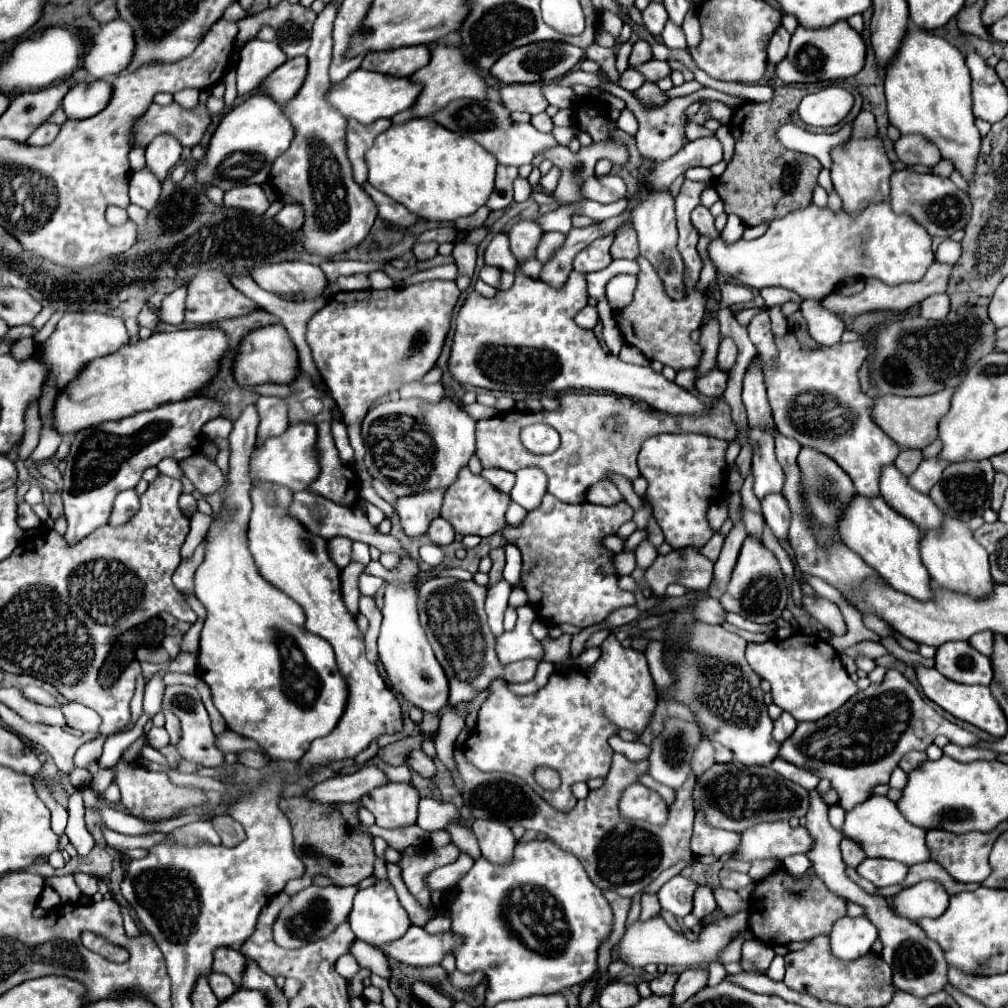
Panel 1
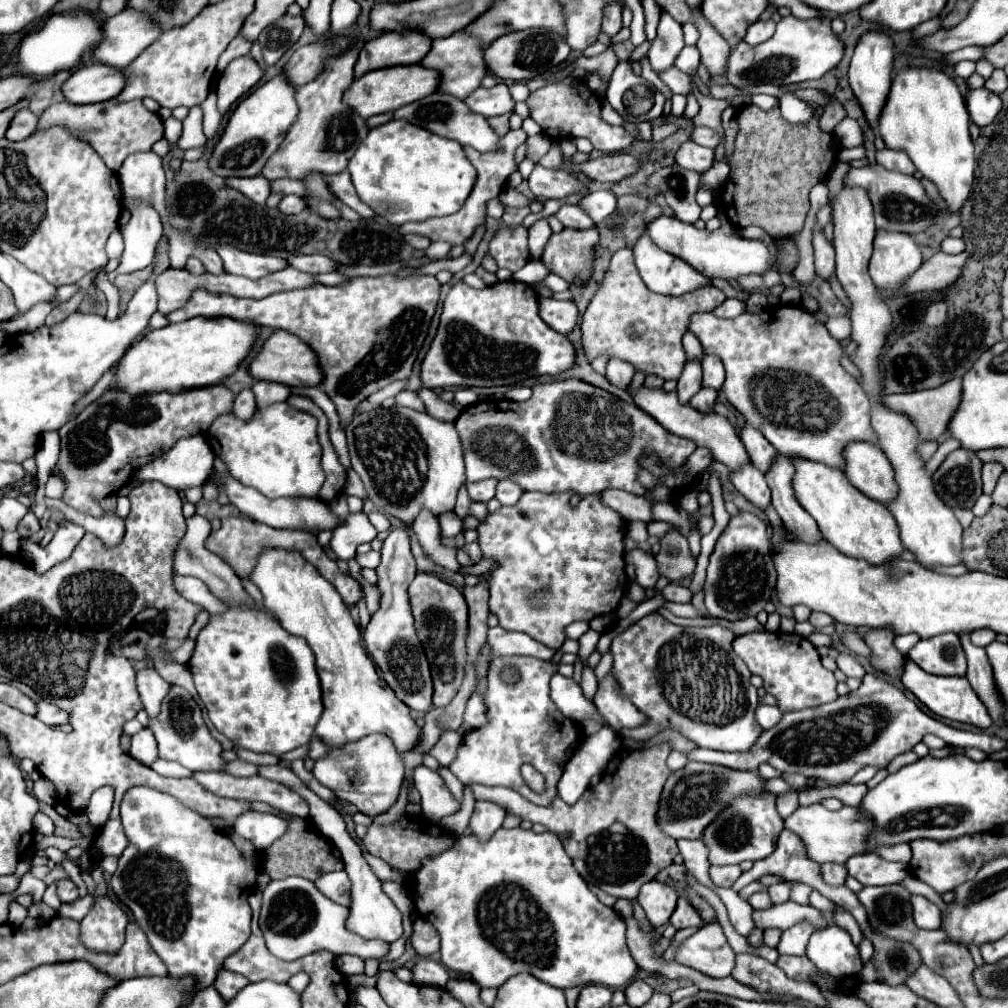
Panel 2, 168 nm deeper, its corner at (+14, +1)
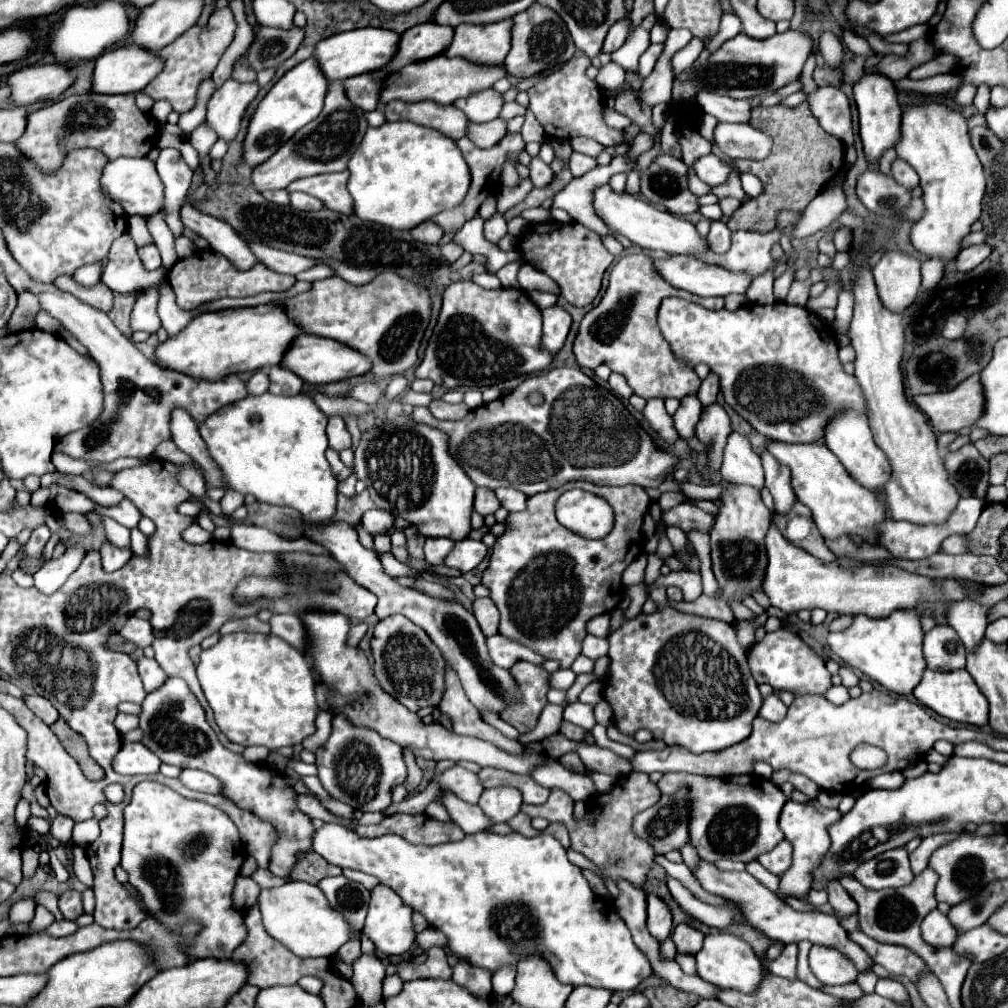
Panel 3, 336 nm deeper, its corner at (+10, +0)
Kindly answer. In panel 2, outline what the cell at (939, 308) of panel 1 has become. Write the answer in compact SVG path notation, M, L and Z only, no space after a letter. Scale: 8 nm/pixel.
M936 301L926 309L924 323L928 327L942 327L946 323L946 319L948 319L948 307L944 301Z

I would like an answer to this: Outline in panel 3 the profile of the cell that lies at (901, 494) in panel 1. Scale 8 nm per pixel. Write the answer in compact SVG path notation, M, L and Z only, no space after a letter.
M846 412L840 414L832 420L832 424L828 424L826 428L826 446L840 458L840 462L844 464L844 468L848 470L848 474L864 488L872 490L872 492L880 492L886 482L892 476L892 468L888 462L888 456L884 454L882 448L876 446L870 426L868 426L868 418L864 418L862 414L856 412Z

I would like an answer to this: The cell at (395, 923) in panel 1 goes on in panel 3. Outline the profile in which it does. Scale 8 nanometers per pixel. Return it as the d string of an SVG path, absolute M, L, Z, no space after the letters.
M378 884L370 890L368 916L362 932L376 944L378 952L404 954L416 934L412 930L412 908L408 908L392 888Z

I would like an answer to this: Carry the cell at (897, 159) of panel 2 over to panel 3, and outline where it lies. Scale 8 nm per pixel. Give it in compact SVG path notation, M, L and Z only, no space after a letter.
M896 158L896 160L892 162L892 176L894 176L896 182L904 184L906 188L914 188L914 186L918 184L918 174L916 174L916 170L914 170L908 162L904 162L904 160L900 160L900 158Z

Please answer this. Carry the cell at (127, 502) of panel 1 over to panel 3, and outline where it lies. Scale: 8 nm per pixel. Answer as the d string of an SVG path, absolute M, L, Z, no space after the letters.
M108 540L102 544L100 548L100 554L102 554L102 564L104 564L104 570L106 572L114 572L118 568L122 568L128 558L132 556L132 550L130 548L118 548L114 544L110 544Z

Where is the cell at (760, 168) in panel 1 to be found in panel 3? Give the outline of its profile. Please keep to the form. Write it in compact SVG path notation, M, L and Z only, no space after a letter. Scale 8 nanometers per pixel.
M778 104L768 108L752 108L750 126L772 136L772 152L764 160L734 160L734 164L740 172L758 176L764 192L758 198L744 202L728 220L728 228L770 232L776 228L776 218L782 210L802 212L808 202L820 194L822 186L838 176L844 164L844 144L820 128L818 120L808 110L808 104L794 108L784 108Z

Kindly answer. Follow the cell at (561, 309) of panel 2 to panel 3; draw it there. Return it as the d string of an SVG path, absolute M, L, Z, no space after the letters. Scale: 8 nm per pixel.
M554 304L542 310L542 318L544 318L542 344L546 350L552 350L556 354L564 346L564 340L570 332L572 316L560 304Z

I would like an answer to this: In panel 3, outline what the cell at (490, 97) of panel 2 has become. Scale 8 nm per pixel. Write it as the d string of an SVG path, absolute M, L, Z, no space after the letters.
M486 88L468 98L460 98L454 104L468 116L470 122L490 122L498 118L504 106L504 98L494 88Z

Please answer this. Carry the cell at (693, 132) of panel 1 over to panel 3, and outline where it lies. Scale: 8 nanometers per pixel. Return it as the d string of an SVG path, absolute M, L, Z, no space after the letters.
M718 122L714 128L714 144L730 158L764 160L770 152L770 136L758 132L750 124Z

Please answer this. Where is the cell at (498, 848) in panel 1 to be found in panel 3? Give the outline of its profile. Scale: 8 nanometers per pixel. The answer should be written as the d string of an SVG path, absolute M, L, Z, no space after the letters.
M492 788L484 790L478 806L492 822L508 822L520 812L522 796L516 788Z

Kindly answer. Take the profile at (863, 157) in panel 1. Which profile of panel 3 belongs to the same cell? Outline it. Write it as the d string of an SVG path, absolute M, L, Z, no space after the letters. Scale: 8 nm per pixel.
M864 264L854 280L854 318L850 322L848 338L856 350L856 380L868 402L868 422L874 442L886 452L892 464L892 478L884 486L884 502L892 520L906 520L910 524L942 526L958 504L956 488L948 482L948 472L936 446L936 436L926 416L906 400L900 360L904 354L902 314L888 310L876 292L872 268Z

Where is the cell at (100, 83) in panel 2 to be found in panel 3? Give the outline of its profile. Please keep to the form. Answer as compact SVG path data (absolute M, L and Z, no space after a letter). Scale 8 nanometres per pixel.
M124 44L116 50L104 52L100 58L96 58L94 76L92 76L92 92L96 94L130 94L140 92L148 82L152 82L158 72L162 70L164 62L148 50L142 50L134 44Z

